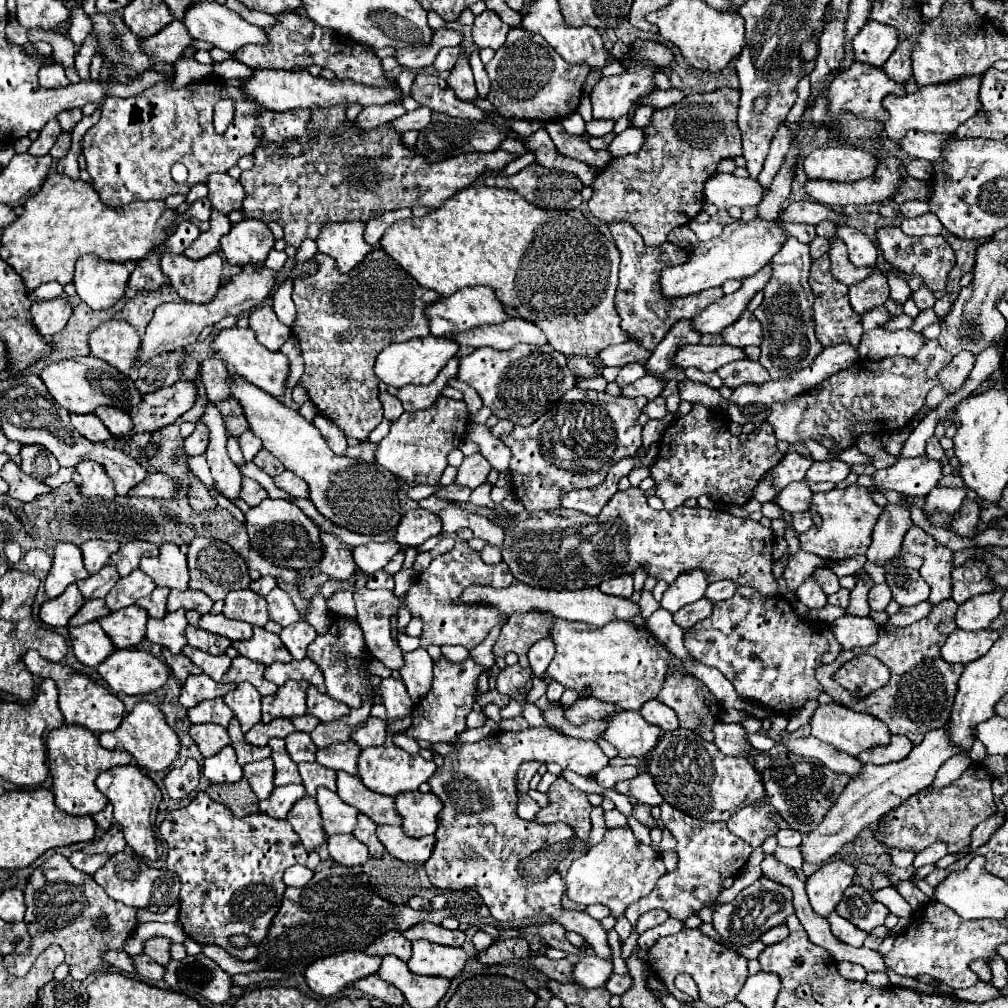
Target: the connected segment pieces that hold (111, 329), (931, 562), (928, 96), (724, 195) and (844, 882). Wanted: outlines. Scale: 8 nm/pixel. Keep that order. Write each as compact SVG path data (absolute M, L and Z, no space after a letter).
M107 320L91 332L91 354L103 358L107 364L129 376L139 362L141 338L137 330L125 320Z
M913 526L905 540L903 540L903 552L917 554L925 560L921 566L921 578L931 586L931 594L927 602L931 606L937 606L939 602L951 598L951 556L953 552L947 546L941 546L933 536L923 532L919 526Z
M965 76L961 80L951 80L951 84L933 84L921 86L915 94L907 96L887 96L883 100L883 108L889 112L889 120L885 122L885 134L891 140L901 140L909 130L921 132L941 132L955 134L955 130L967 122L971 116L979 114L979 88L983 76Z
M713 174L705 184L705 200L713 202L717 208L747 208L757 206L763 198L763 188L759 180L737 178L733 174Z
M843 860L823 864L815 874L807 878L807 894L813 910L819 916L827 916L835 910L841 894L851 886L855 868Z

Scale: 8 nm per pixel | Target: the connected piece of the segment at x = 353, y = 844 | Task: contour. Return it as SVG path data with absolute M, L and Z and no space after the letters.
M337 834L329 838L329 854L341 866L359 866L369 858L367 846L355 840L353 834Z

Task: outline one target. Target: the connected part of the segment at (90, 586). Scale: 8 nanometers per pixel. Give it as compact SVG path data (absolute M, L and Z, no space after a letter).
M107 564L103 566L97 574L89 576L87 580L79 580L77 586L81 590L81 594L89 600L89 598L105 598L107 592L115 586L115 582L119 580L119 574L115 570L115 566Z

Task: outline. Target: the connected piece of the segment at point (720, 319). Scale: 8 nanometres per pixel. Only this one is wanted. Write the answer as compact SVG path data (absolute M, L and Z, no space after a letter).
M767 264L755 276L745 278L743 286L735 294L727 294L727 296L715 300L699 316L695 316L691 320L693 328L701 336L717 336L723 328L731 326L735 320L739 320L739 316L745 312L745 306L749 304L749 300L755 296L757 290L761 290L767 284L769 278L771 278L771 266Z

